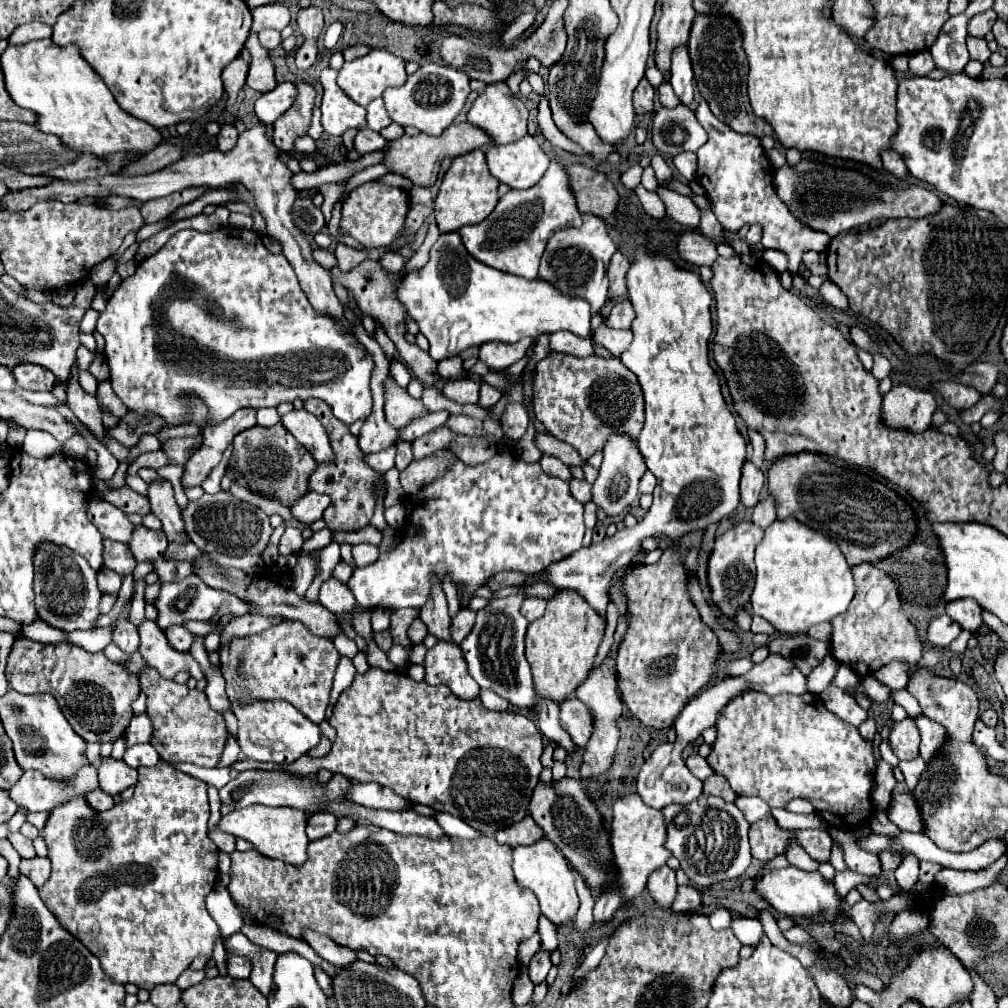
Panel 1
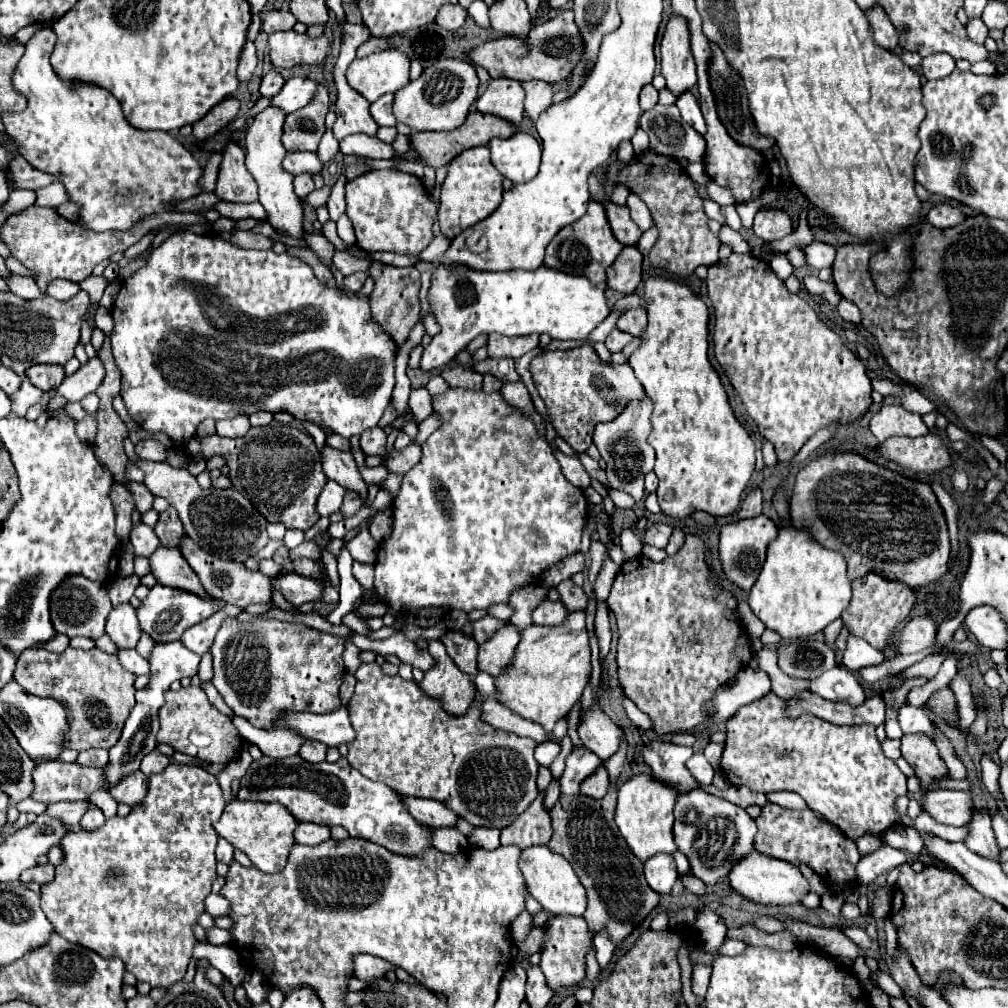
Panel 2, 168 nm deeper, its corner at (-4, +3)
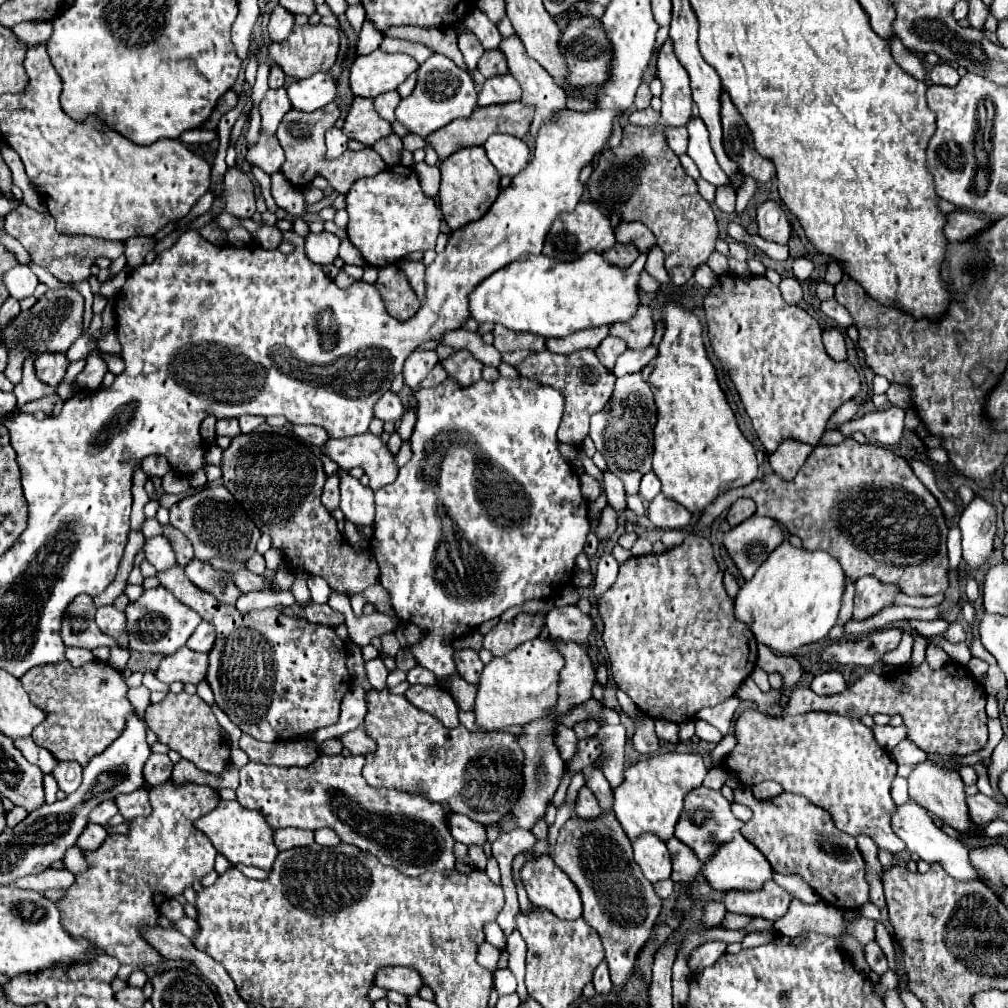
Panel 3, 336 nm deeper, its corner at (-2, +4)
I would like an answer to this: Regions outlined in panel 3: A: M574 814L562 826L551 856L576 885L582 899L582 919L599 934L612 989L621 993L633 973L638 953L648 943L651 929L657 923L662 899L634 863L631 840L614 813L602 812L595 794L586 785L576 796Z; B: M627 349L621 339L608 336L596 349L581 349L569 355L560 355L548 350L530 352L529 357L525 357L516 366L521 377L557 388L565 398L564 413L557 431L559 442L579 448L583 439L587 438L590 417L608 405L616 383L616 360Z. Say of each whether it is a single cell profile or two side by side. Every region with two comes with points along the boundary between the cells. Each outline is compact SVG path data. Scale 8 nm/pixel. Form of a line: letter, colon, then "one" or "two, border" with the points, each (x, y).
A: two, border (602, 812), (595, 818), (589, 819), (574, 815)
B: two, border (594, 349), (594, 354), (600, 363), (613, 374)

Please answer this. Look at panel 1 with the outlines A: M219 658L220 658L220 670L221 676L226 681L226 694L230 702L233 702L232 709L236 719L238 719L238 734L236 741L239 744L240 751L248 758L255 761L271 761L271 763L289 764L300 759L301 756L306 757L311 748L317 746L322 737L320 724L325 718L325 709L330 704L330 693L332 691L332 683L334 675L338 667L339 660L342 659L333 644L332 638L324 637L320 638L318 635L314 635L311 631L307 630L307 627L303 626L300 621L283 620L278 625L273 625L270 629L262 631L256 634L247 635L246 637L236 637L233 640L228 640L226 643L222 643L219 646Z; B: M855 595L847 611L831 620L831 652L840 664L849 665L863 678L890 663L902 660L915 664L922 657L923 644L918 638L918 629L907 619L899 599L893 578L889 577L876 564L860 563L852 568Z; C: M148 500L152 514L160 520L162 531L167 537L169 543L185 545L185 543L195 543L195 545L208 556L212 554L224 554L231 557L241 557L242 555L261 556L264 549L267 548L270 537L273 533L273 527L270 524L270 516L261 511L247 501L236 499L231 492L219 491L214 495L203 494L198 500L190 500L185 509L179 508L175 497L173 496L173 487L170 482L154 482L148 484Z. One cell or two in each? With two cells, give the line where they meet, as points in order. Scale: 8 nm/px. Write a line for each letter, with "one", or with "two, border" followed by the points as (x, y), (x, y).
A: two, border (233, 702), (250, 703), (254, 700), (283, 699), (290, 702), (309, 719), (319, 724)
B: one
C: two, border (181, 510), (180, 514), (185, 535), (190, 540)

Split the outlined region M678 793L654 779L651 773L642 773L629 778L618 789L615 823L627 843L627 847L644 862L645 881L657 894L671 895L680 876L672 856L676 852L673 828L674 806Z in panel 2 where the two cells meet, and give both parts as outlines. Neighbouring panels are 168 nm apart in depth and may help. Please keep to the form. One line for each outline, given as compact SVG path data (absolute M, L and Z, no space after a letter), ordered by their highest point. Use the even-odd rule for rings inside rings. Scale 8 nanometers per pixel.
M642 773L629 778L618 789L615 823L627 843L627 847L641 862L659 854L676 852L673 828L674 806L678 793L654 779L651 773Z
M662 853L644 862L644 876L654 892L660 895L671 895L680 875L673 856Z

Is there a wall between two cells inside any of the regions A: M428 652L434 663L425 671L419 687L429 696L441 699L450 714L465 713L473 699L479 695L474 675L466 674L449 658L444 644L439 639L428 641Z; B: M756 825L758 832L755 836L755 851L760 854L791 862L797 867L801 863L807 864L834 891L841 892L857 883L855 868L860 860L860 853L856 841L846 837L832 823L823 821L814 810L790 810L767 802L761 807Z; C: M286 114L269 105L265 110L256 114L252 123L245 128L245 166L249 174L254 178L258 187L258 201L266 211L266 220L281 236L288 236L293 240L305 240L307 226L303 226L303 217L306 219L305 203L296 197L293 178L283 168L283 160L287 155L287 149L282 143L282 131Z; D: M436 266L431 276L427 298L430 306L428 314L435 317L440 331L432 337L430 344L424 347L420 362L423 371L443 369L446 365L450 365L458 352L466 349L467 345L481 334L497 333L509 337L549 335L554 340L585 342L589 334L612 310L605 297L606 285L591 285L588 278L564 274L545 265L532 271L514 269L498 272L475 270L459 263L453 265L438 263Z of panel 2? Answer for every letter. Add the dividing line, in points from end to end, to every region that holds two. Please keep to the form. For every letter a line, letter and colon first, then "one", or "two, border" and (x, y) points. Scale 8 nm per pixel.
A: one
B: one
C: one
D: one

